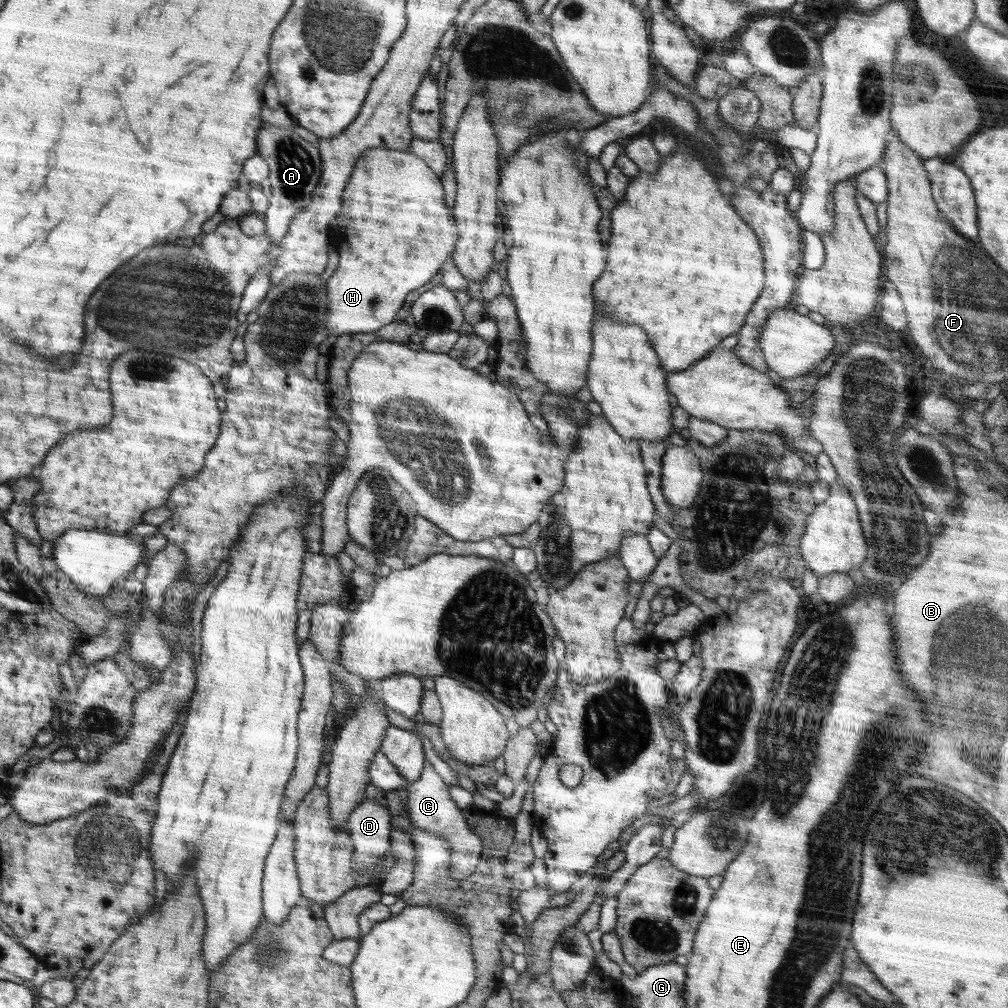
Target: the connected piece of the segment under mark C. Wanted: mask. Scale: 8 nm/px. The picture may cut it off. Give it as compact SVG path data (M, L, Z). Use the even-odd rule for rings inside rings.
M426 761L420 778L406 786L408 802L405 806L405 812L413 827L422 828L432 834L438 834L438 836L442 836L450 842L452 870L449 874L452 878L466 878L474 872L474 868L480 860L482 841L476 832L472 834L463 811L458 809L456 802L450 798L448 788L449 786L443 782L433 766Z

